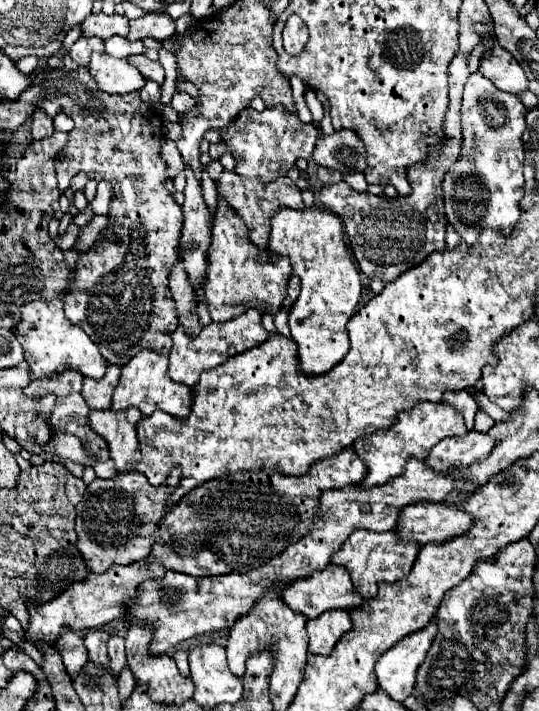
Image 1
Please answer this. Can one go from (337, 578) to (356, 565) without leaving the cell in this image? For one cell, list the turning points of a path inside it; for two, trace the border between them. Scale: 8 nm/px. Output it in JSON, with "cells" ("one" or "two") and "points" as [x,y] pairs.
{"cells":"two","points":[[331,563],[337,567],[343,567],[349,573],[352,584],[363,601]]}

